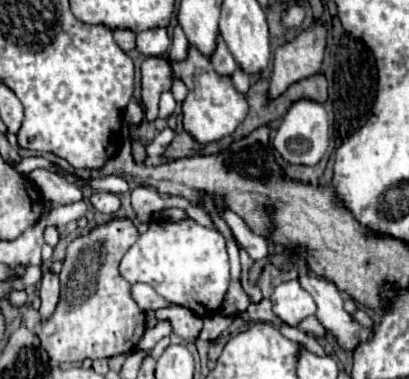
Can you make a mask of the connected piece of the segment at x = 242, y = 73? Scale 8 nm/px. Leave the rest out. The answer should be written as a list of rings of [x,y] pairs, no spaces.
[[[238,66],[238,70],[232,74],[232,78],[234,78],[234,84],[238,86],[238,90],[240,90],[242,94],[246,94],[246,92],[248,92],[248,86],[250,86],[250,76],[248,76],[248,72]]]

